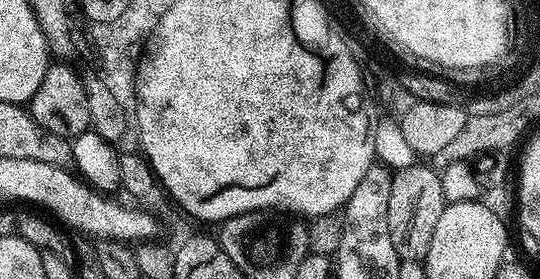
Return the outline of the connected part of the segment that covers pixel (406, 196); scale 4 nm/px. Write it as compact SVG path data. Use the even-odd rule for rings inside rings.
M413 162L392 174L388 207L390 242L394 242L394 250L401 260L423 261L424 255L430 250L430 238L434 238L438 218L442 218L442 210L446 207L439 171L424 164L427 163Z

